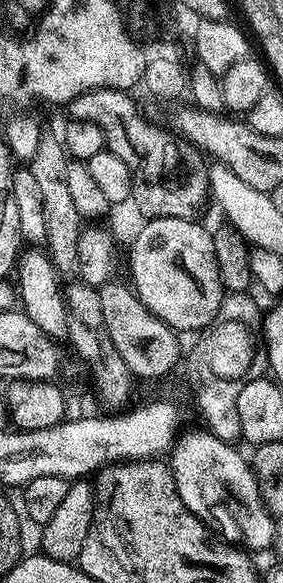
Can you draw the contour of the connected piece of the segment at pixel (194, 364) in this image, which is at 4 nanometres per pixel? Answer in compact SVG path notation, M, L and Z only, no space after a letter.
M232 294L230 297L224 298L224 301L221 303L221 307L219 308L219 316L217 320L210 327L202 330L198 334L199 342L196 343L195 346L191 349L191 354L186 354L185 357L185 365L187 361L187 381L192 385L193 388L199 389L199 394L196 395L195 401L199 404L199 413L203 416L204 421L207 423L209 433L216 437L217 439L221 439L222 441L228 443L235 443L242 438L243 432L241 431L241 415L237 415L237 395L241 395L241 391L245 388L245 383L249 383L253 379L257 379L258 377L264 376L265 373L265 353L261 348L261 337L258 332L255 333L251 330L251 325L258 326L261 321L261 309L258 309L255 306L255 301L251 298L251 295L246 294Z

